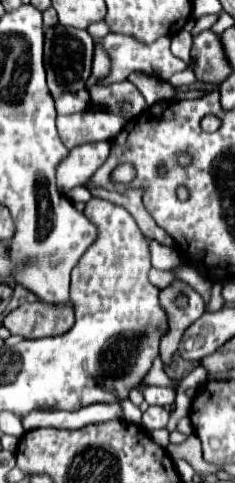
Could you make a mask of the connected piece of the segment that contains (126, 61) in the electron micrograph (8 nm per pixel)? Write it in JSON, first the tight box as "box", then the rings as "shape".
{"box":[102,34,186,84],"shape":[[[108,34],[106,38],[102,38],[102,42],[114,58],[112,78],[104,80],[102,84],[126,80],[126,76],[134,70],[142,70],[144,74],[150,74],[154,78],[168,80],[174,72],[186,68],[186,62],[182,62],[170,52],[170,36],[162,36],[152,44],[146,44],[134,36]]]}

